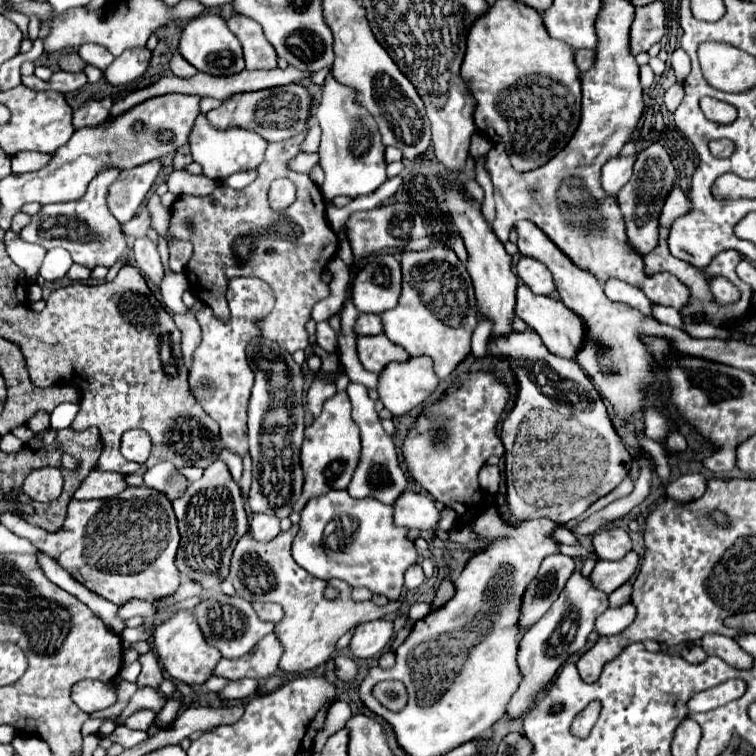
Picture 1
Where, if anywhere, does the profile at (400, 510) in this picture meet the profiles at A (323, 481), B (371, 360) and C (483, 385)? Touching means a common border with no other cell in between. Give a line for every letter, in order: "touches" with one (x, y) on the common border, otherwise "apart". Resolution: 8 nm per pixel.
A: apart
B: apart
C: touches (428, 495)

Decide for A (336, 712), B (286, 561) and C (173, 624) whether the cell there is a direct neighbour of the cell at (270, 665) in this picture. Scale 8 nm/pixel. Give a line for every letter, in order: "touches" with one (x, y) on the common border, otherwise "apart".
A: apart
B: touches (281, 653)
C: touches (215, 666)

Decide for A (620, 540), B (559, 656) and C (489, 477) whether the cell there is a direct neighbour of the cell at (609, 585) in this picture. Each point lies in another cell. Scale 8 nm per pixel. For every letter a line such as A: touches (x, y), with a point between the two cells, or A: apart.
A: touches (615, 560)
B: touches (596, 588)
C: apart

